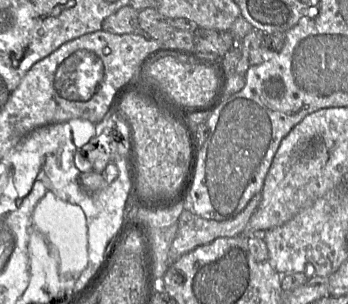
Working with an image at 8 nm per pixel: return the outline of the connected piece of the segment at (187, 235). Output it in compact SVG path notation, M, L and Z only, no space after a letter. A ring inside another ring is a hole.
M262 192L255 195L239 215L227 221L205 219L184 208L178 219L177 235L169 251L168 267L199 246L220 237L236 237L246 232L247 224L261 197Z

